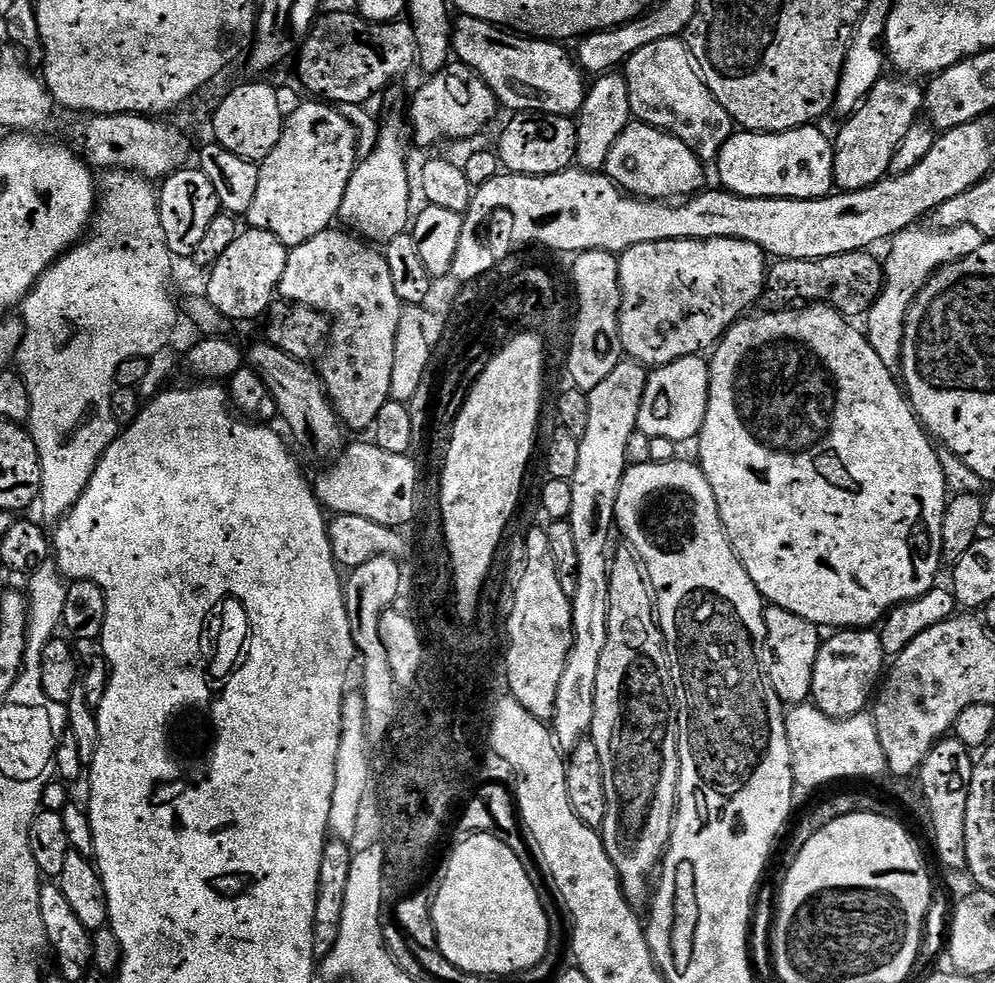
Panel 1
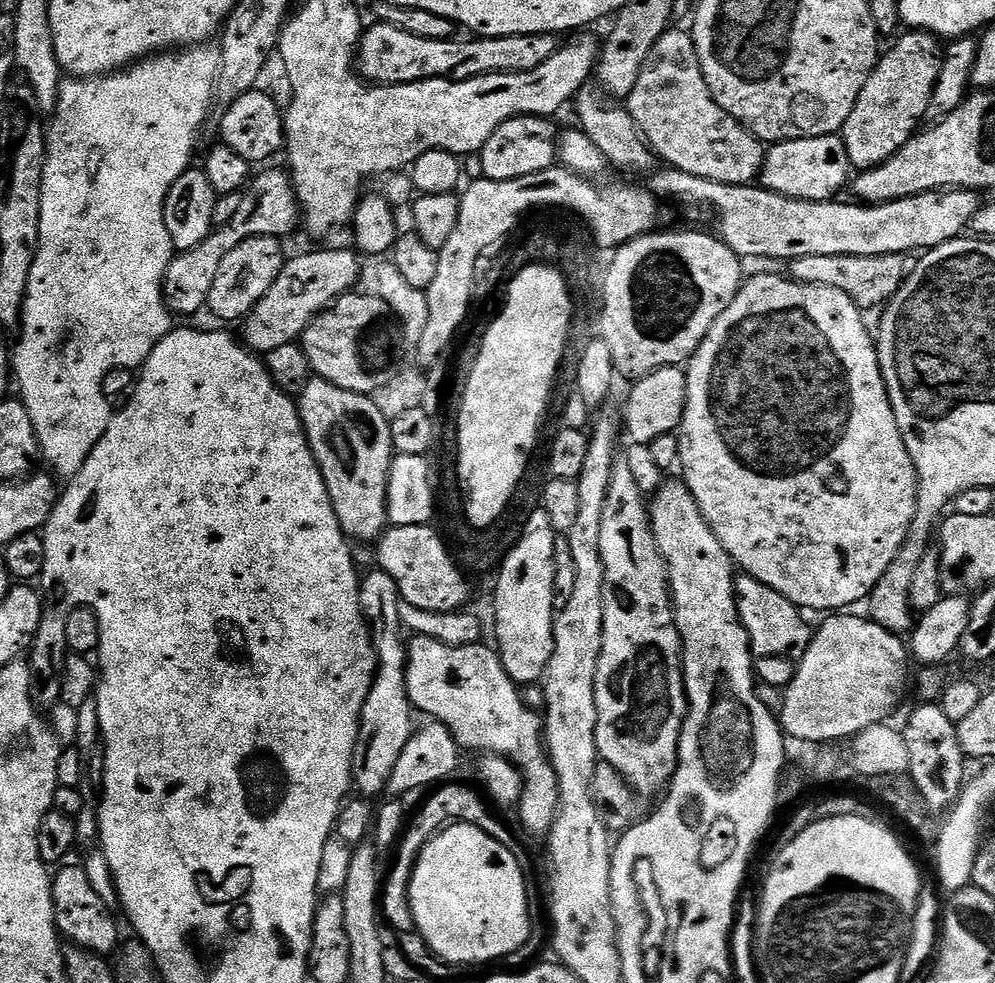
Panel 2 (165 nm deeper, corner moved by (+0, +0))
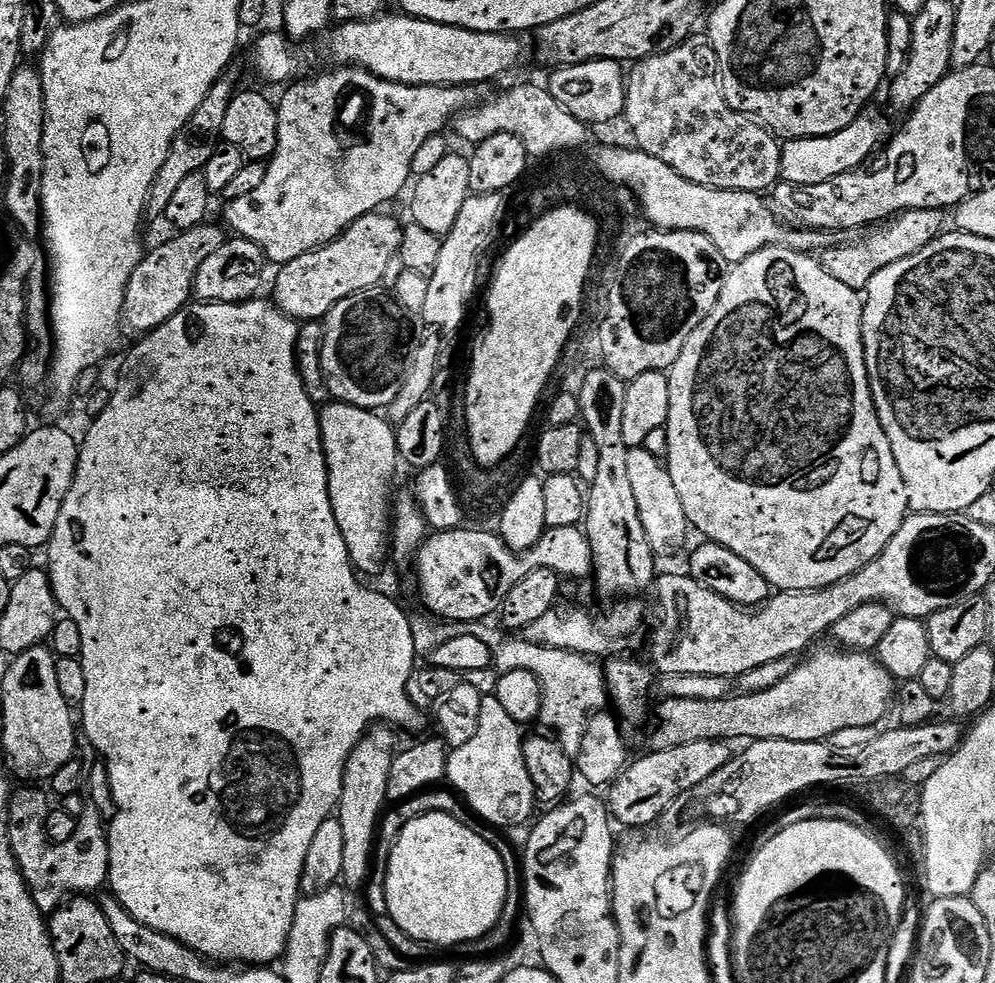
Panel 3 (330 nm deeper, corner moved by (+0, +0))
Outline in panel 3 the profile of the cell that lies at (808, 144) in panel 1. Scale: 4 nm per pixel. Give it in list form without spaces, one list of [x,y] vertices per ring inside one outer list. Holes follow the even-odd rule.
[[[869,106],[853,124],[846,126],[846,130],[838,130],[838,134],[787,141],[780,149],[780,174],[783,183],[797,186],[817,184],[830,178],[838,178],[838,174],[846,174],[850,170],[860,168],[877,155],[881,146],[887,145],[893,132],[891,122],[876,109],[876,106]]]

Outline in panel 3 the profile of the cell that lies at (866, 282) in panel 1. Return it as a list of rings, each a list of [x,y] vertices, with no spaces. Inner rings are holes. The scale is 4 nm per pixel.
[[[939,208],[901,212],[891,223],[881,227],[877,236],[872,236],[861,244],[837,243],[831,248],[823,249],[818,256],[822,270],[826,270],[826,274],[831,274],[845,286],[857,290],[867,289],[870,278],[874,278],[878,270],[886,270],[886,266],[894,266],[894,262],[902,262],[902,258],[910,258],[918,254],[918,250],[926,250],[930,242],[937,240],[946,228],[944,216],[945,213]]]

